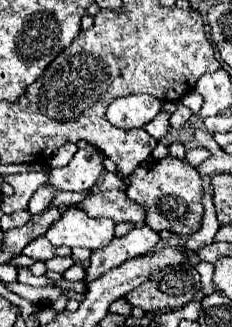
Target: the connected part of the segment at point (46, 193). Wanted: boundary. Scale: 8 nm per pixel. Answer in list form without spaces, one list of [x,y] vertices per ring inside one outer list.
[[[40,186],[40,188],[36,190],[36,194],[32,196],[32,200],[28,202],[28,212],[30,212],[32,216],[36,216],[40,210],[46,210],[46,206],[48,206],[50,200],[54,198],[54,194],[56,194],[54,188]]]

